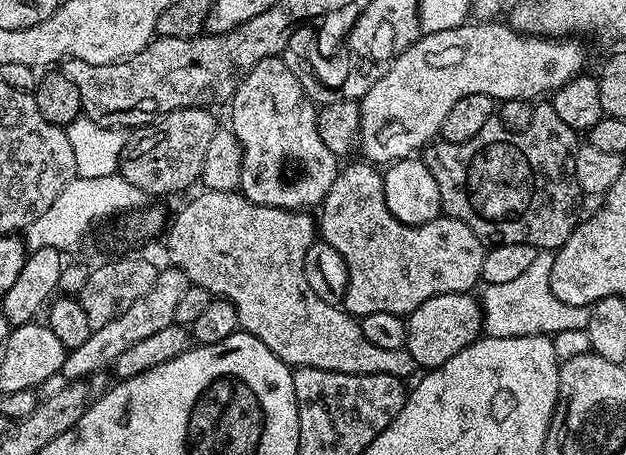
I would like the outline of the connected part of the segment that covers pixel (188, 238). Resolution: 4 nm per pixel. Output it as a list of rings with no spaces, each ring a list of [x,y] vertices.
[[[204,189],[203,194],[196,196],[192,202],[187,202],[175,214],[175,219],[170,219],[169,225],[166,227],[167,234],[167,262],[175,266],[181,272],[185,272],[188,283],[193,286],[205,288],[213,296],[226,298],[235,306],[235,311],[239,317],[240,327],[246,333],[257,336],[257,340],[261,340],[261,344],[265,344],[269,349],[292,368],[300,366],[312,366],[313,368],[321,368],[322,370],[336,370],[337,372],[345,372],[346,374],[388,374],[389,376],[397,376],[404,380],[410,379],[410,374],[417,370],[413,356],[402,348],[394,350],[393,348],[379,348],[375,344],[371,344],[369,340],[362,334],[360,323],[356,321],[352,315],[338,305],[332,304],[330,301],[319,298],[317,292],[310,286],[309,280],[305,274],[305,256],[311,245],[317,241],[317,222],[314,217],[311,218],[306,209],[286,210],[283,206],[262,206],[256,202],[251,202],[242,192],[235,190],[209,190]]]

